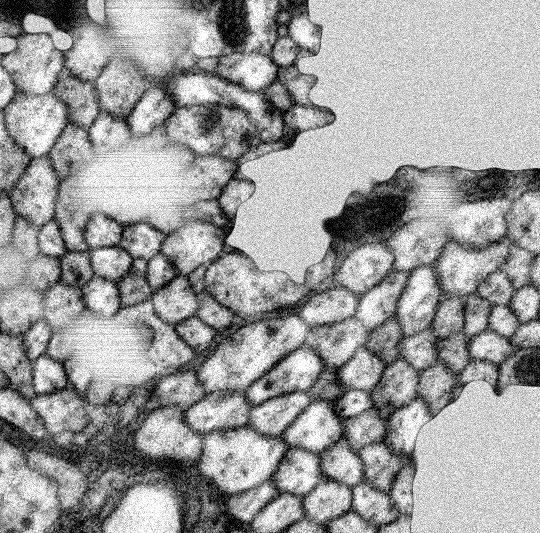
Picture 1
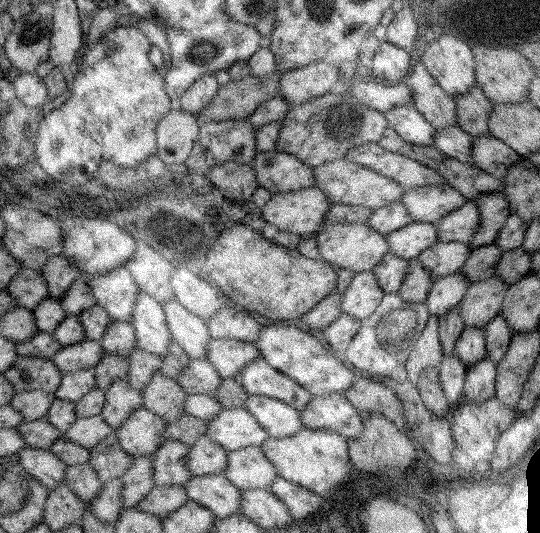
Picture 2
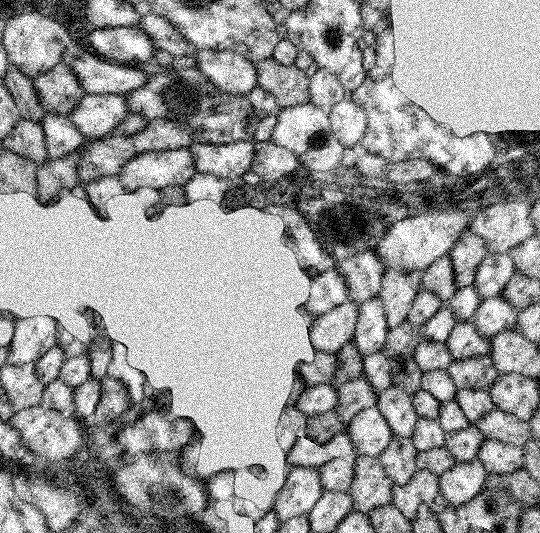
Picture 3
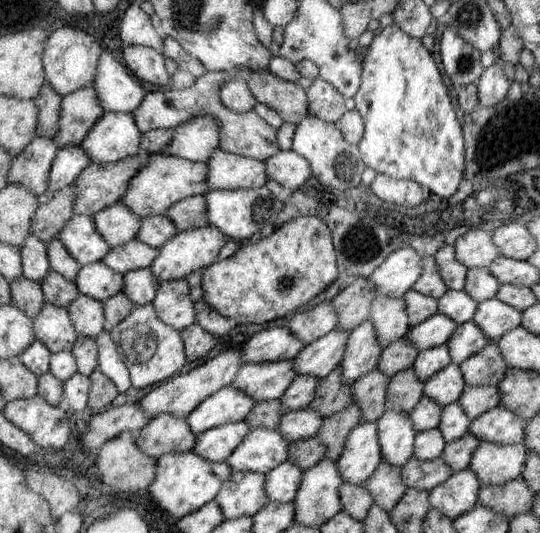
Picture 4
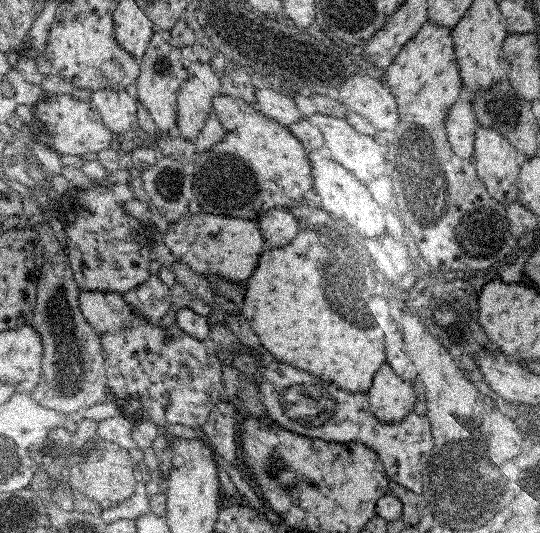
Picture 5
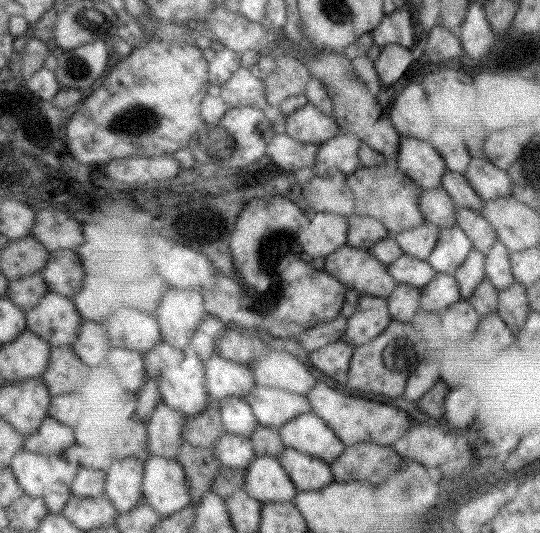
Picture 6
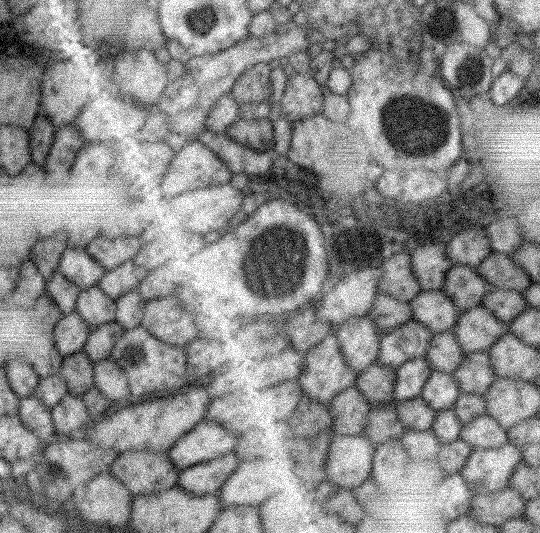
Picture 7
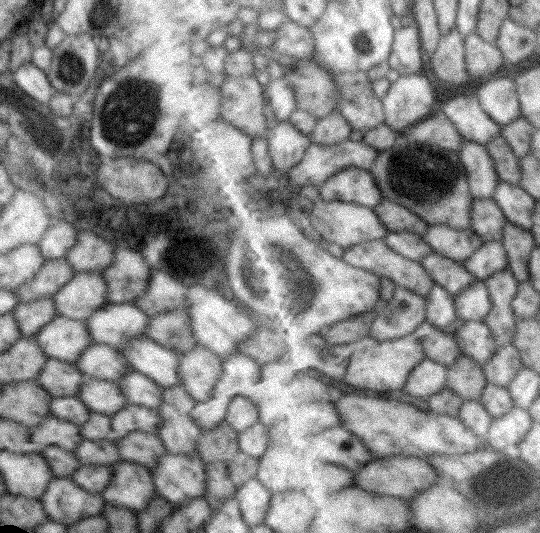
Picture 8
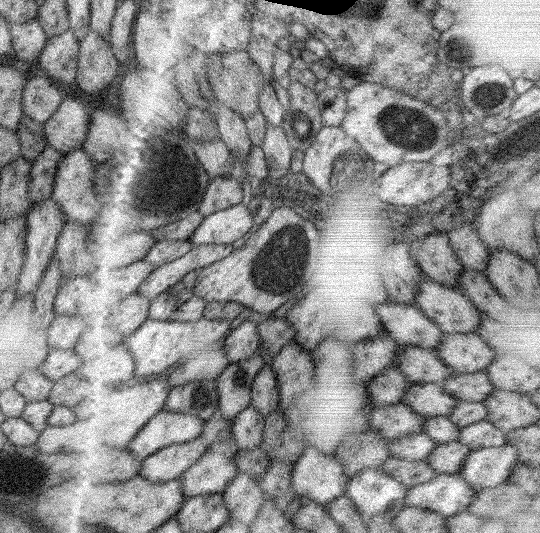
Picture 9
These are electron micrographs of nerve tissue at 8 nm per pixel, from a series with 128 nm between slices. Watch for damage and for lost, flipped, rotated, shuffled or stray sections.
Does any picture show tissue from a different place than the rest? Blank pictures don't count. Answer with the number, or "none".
5

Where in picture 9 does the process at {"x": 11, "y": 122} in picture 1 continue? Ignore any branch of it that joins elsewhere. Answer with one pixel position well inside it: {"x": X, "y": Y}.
{"x": 0, "y": 145}

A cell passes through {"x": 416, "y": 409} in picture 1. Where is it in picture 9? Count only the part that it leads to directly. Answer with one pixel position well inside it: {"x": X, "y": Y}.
{"x": 318, "y": 477}

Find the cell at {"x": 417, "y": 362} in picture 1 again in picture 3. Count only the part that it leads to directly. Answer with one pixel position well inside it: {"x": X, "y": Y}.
{"x": 378, "y": 369}

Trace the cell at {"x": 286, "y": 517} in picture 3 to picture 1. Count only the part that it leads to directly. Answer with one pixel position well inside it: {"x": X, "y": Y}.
{"x": 300, "y": 472}

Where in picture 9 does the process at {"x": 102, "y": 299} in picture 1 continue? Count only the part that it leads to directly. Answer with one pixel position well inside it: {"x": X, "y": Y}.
{"x": 59, "y": 365}

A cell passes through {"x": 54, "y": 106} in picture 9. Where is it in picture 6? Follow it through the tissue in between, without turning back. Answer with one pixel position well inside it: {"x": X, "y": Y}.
{"x": 449, "y": 94}

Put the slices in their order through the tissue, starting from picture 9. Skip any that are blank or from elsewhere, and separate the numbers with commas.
9, 8, 7, 6, 4, 3, 2, 1

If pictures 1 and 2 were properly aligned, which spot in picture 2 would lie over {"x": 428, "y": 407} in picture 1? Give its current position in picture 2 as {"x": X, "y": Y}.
{"x": 115, "y": 403}

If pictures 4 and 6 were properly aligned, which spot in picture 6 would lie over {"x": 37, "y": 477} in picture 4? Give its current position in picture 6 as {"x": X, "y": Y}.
{"x": 493, "y": 489}

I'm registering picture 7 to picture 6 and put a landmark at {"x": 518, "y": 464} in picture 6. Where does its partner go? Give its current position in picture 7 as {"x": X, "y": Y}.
{"x": 6, "y": 468}

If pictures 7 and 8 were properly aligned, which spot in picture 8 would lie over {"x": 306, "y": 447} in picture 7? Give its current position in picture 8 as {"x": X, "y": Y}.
{"x": 209, "y": 454}

